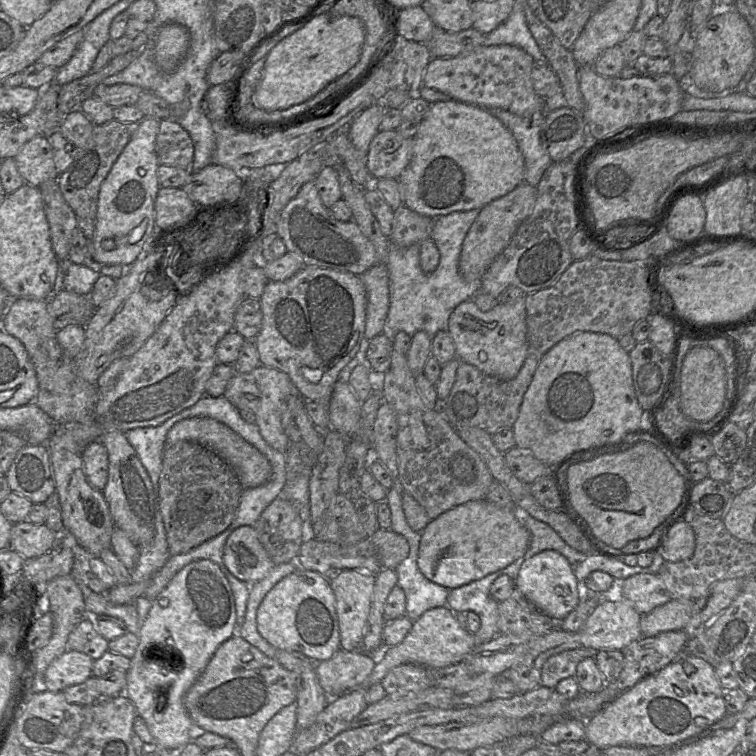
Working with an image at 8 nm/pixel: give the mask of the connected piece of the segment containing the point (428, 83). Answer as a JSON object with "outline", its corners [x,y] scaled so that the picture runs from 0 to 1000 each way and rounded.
{"outline":[[[635,61],[602,75],[571,77],[561,94],[558,114],[578,118],[597,131],[623,139],[663,143],[687,153],[702,153],[708,148],[722,147],[721,131],[713,127],[705,116],[702,106],[705,83],[705,75],[683,61]]]}

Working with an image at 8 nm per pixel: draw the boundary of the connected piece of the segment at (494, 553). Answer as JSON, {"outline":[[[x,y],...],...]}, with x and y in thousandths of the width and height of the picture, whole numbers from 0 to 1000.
{"outline":[[[624,661],[566,692],[557,704],[552,746],[566,767],[597,780],[671,750],[694,733],[700,720],[701,704],[688,690],[684,672]]]}

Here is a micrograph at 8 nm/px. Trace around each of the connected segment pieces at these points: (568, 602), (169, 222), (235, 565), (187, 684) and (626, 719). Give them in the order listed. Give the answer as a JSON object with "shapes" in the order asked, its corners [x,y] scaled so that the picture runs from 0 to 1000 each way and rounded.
{"shapes":[[[[720,728],[696,741],[688,751],[681,772],[710,806],[734,821],[743,821],[750,816],[770,791],[770,772],[759,759],[759,750],[749,737],[733,728]]],[[[212,247],[204,269],[208,303],[245,295],[258,280],[257,269],[241,249]]],[[[317,696],[303,708],[295,742],[310,763],[328,774],[351,765],[364,749],[335,696]]],[[[262,741],[253,743],[242,750],[231,759],[220,778],[204,794],[201,794],[201,802],[197,812],[184,835],[184,853],[181,856],[179,866],[173,872],[172,884],[167,888],[168,907],[164,915],[165,919],[169,921],[171,925],[177,930],[181,938],[181,944],[190,951],[198,970],[206,979],[206,991],[197,991],[198,993],[205,993],[214,997],[231,997],[247,983],[253,981],[257,978],[257,972],[259,972],[259,966],[262,964],[259,964],[258,958],[247,943],[247,939],[243,934],[243,922],[249,913],[270,889],[272,881],[275,880],[287,857],[295,849],[311,840],[312,835],[312,803],[306,776],[291,750],[279,741]]],[[[901,866],[873,888],[858,893],[802,931],[775,954],[774,979],[790,991],[807,987],[843,987],[858,991],[894,988],[918,976],[962,944],[958,913],[946,890],[946,882],[933,872],[918,866]]]]}

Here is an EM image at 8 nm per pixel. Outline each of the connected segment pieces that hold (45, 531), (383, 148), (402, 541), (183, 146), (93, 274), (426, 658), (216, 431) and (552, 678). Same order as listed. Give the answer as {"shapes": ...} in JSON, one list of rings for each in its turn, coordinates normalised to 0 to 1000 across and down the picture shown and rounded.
{"shapes":[[[[26,690],[16,694],[12,725],[33,739],[49,738],[87,716],[86,706],[74,706],[61,693]]],[[[525,172],[501,173],[485,202],[485,222],[495,237],[526,237],[541,217],[546,183],[533,181]]],[[[500,698],[488,712],[507,753],[522,753],[541,733],[537,712],[517,700]]],[[[212,159],[205,200],[210,218],[253,225],[257,190],[250,176],[230,159]]],[[[77,344],[71,386],[89,384],[104,390],[118,392],[132,364],[131,358],[124,358],[115,352],[98,349],[91,344]]],[[[593,803],[566,807],[548,821],[542,836],[529,852],[508,858],[508,862],[497,874],[489,894],[481,905],[472,910],[485,913],[491,906],[504,903],[509,893],[519,884],[536,877],[554,878],[570,885],[604,878],[631,854],[632,851],[630,849],[627,839],[623,839],[607,827],[603,812]]],[[[257,552],[234,558],[220,575],[218,593],[237,583],[261,585],[282,595],[308,620],[321,647],[349,642],[360,630],[360,618],[353,604],[306,566],[284,554]]],[[[767,856],[726,869],[717,881],[716,907],[734,910],[742,899],[761,896],[765,877],[776,869],[787,870],[788,864],[786,858]]]]}

